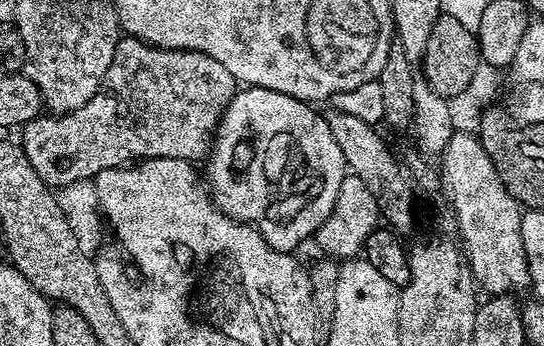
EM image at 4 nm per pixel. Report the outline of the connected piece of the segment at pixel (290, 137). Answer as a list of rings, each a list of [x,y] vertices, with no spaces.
[[[244,86],[236,90],[229,101],[223,119],[213,136],[213,146],[206,156],[207,179],[205,187],[211,202],[230,219],[256,227],[273,249],[294,252],[303,242],[310,240],[329,217],[337,201],[337,189],[347,174],[347,162],[329,133],[326,118],[314,111],[310,102],[294,99],[264,87]]]

